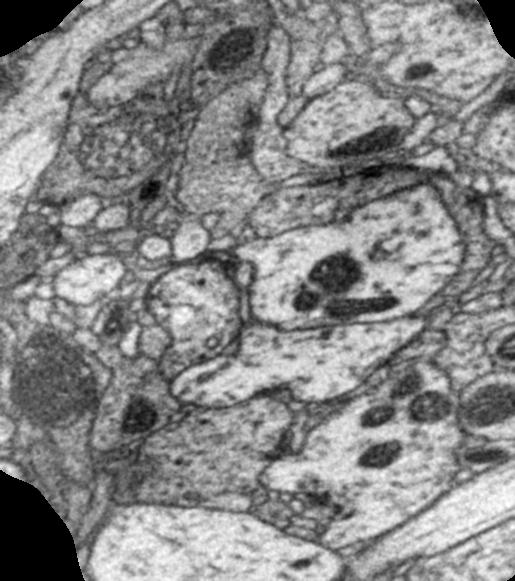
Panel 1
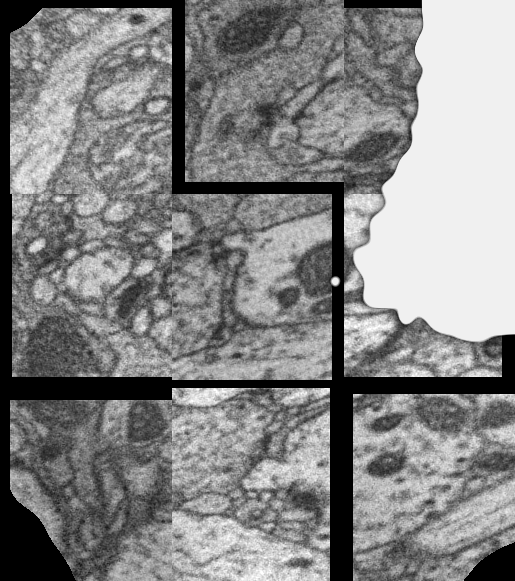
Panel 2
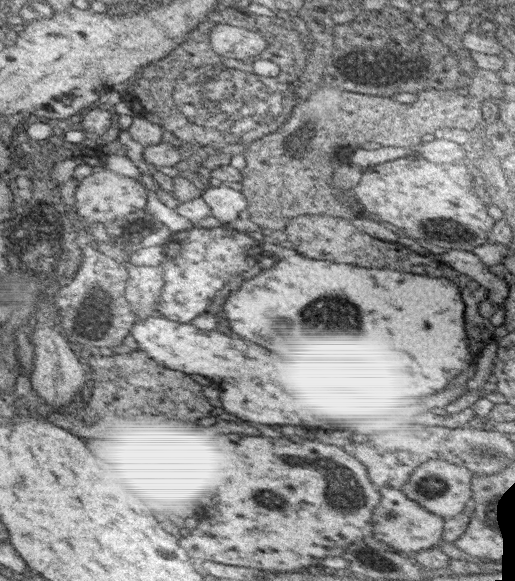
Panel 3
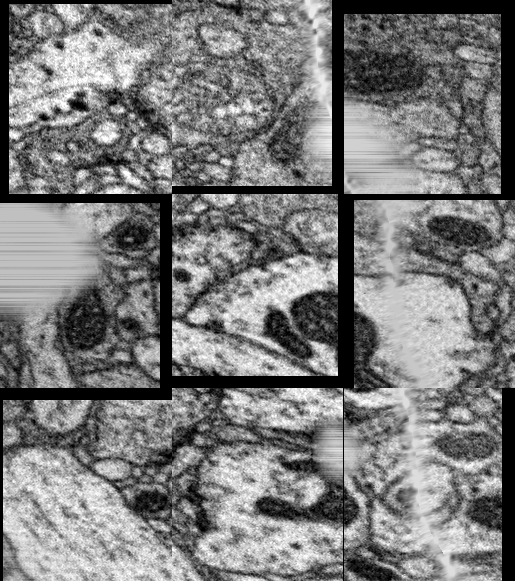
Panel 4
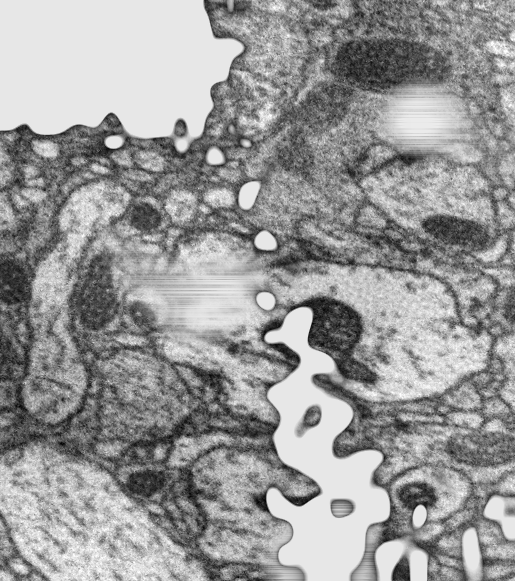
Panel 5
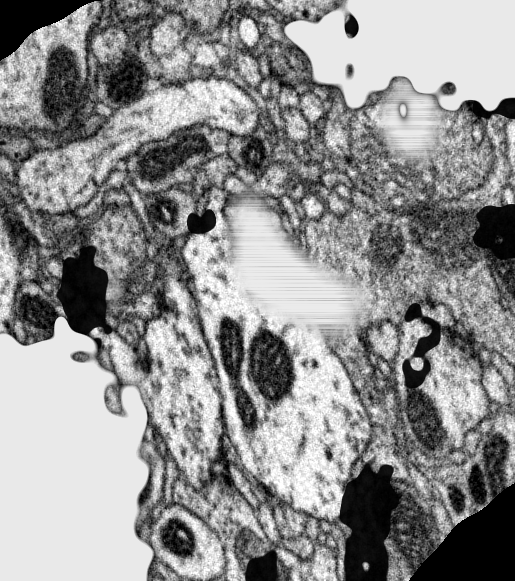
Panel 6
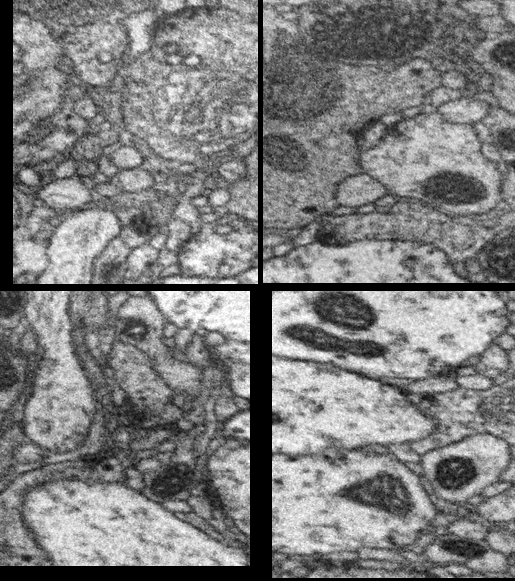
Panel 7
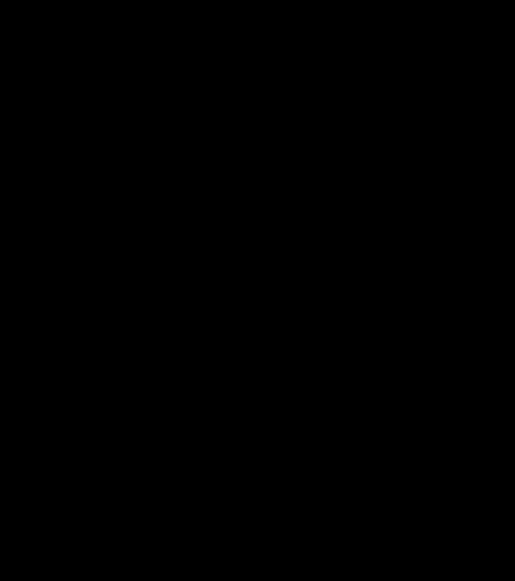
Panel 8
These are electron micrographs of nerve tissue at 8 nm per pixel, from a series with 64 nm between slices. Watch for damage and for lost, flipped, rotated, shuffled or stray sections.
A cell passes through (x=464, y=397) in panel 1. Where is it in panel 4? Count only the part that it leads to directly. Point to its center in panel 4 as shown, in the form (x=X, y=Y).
(x=389, y=533)

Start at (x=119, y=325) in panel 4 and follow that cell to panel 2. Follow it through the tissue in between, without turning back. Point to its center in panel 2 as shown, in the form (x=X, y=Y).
(x=167, y=332)

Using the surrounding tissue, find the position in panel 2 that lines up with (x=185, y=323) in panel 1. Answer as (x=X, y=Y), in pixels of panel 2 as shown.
(x=173, y=315)

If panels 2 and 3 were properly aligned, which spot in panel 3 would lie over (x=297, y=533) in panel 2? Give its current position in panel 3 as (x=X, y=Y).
(x=172, y=523)

